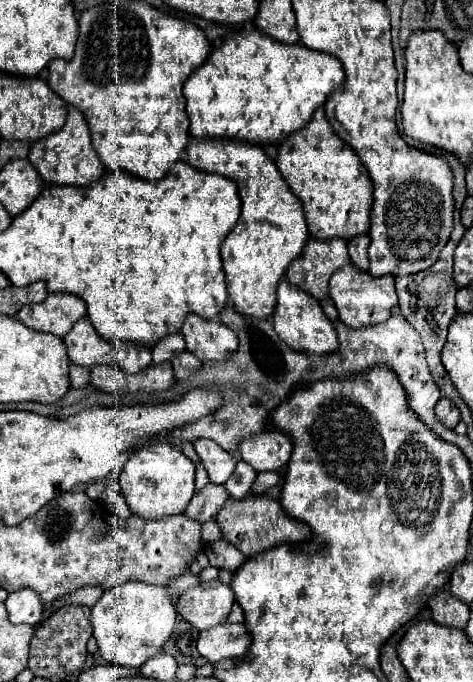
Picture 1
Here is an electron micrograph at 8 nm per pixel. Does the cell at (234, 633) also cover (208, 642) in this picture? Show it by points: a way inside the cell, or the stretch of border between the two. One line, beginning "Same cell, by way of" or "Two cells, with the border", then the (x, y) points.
Same cell, by way of (227, 629)

